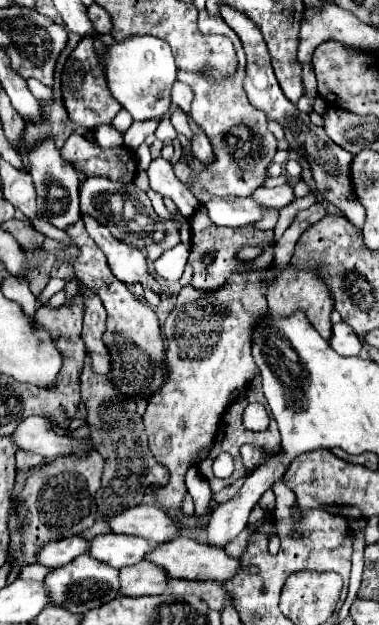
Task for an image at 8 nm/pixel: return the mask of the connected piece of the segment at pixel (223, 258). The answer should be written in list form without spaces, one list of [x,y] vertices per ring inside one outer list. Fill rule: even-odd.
[[[197,209],[191,215],[191,253],[189,253],[189,265],[193,267],[193,279],[191,279],[191,287],[197,289],[205,289],[205,293],[213,293],[213,289],[221,289],[221,285],[225,285],[225,281],[237,273],[237,269],[243,265],[243,261],[237,259],[237,253],[247,247],[259,247],[261,255],[257,255],[251,263],[257,265],[257,269],[269,269],[269,265],[273,263],[273,247],[271,247],[271,239],[273,239],[273,231],[259,231],[253,227],[241,227],[241,229],[229,229],[229,227],[217,227],[209,221],[205,209]]]

